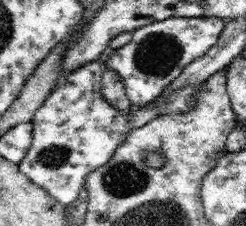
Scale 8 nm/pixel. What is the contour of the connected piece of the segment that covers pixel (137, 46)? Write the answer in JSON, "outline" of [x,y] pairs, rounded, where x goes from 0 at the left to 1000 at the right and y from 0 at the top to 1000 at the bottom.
{"outline":[[[683,75],[667,93],[610,102],[585,119],[541,133],[541,159],[524,190],[467,221],[427,270],[415,270],[427,305],[472,314],[496,345],[520,438],[533,465],[585,473],[630,447],[752,301],[793,261],[821,252],[882,181],[915,124],[919,88],[898,75]]]}

